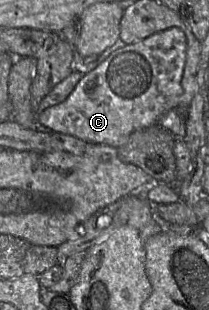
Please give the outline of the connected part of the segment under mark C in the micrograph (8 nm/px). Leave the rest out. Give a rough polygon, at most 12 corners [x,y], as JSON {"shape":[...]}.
{"shape":[[177,27],[112,52],[37,124],[125,144],[181,105]]}

